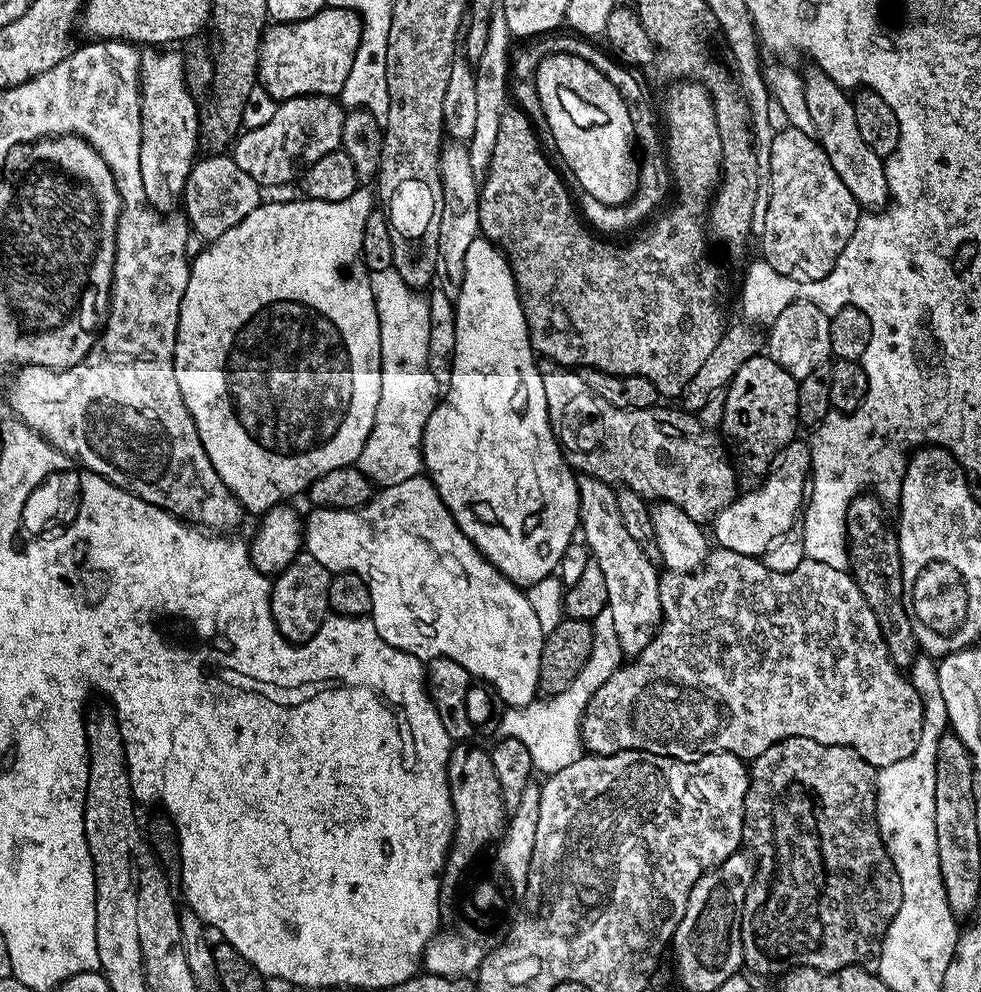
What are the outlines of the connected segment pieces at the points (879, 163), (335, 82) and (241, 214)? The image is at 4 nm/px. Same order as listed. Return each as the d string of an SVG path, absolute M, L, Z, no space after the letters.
M816 70L813 71L813 76L810 74L804 76L804 89L806 90L806 106L810 109L810 118L814 121L814 135L820 141L820 145L824 147L826 158L830 158L830 166L834 166L834 171L838 173L838 178L842 178L842 182L846 182L846 190L850 190L850 194L854 194L856 203L864 210L880 210L889 203L890 197L888 194L888 183L886 182L886 174L884 173L884 160L878 155L874 154L874 150L870 150L870 146L866 146L866 141L862 139L862 134L858 131L858 118L854 118L854 106L852 105L852 96L849 95L845 89L837 86L828 75L824 72Z
M326 6L305 20L273 23L264 29L260 43L259 87L265 88L276 102L299 96L339 97L346 78L350 78L350 66L354 66L361 38L360 16L348 8Z
M208 154L197 159L186 178L182 212L191 231L195 235L197 232L204 242L211 242L226 234L226 230L236 228L238 222L246 218L246 214L260 207L260 192L261 185L256 184L254 178L250 178L250 174L246 174L246 170L242 170L242 166L238 166L238 162L231 155Z

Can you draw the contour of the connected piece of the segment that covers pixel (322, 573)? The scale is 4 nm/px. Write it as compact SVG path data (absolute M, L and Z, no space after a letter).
M301 554L291 560L272 580L270 610L276 629L288 639L289 644L304 644L314 638L314 634L318 634L322 622L330 615L328 599L332 578L333 573L328 572L322 562Z

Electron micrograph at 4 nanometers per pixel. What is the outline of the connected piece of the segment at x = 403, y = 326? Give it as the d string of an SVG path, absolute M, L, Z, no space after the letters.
M393 267L371 273L370 279L380 327L382 394L378 394L378 410L374 410L374 426L366 438L366 446L362 446L362 454L358 454L355 467L359 468L362 474L366 474L366 478L371 480L373 485L389 488L398 486L398 482L406 482L406 478L414 478L425 471L424 455L420 449L422 434L426 430L426 422L430 422L430 414L434 414L442 395L442 386L428 369L430 310L427 299L417 289L411 288L404 282L402 274L398 274Z

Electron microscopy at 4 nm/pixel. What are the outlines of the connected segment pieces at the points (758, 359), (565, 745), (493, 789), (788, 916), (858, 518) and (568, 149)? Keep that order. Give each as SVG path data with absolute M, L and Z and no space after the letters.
M761 354L750 358L740 367L738 374L734 374L732 383L723 393L723 435L736 443L736 448L740 451L739 467L744 467L755 478L763 477L767 473L779 452L797 435L797 383L771 356Z
M604 608L595 616L592 621L592 633L594 640L591 642L590 658L566 691L537 697L524 707L507 707L505 713L499 715L497 737L502 740L517 738L518 742L522 742L530 753L533 769L537 773L542 772L544 776L558 773L580 760L584 754L580 728L585 708L598 688L623 665L624 655L609 608Z
M468 742L457 743L448 756L448 789L456 811L456 829L440 877L440 898L444 902L455 898L460 875L471 866L472 859L487 844L495 845L506 828L506 809L502 802L502 790L498 786L498 774L494 774L491 751L487 747L472 746Z
M791 736L770 745L765 752L758 754L756 759L751 761L748 793L744 803L744 840L747 847L748 844L752 847L750 852L754 857L754 871L740 919L744 968L747 971L757 972L760 976L768 976L771 972L779 973L781 970L790 968L813 968L823 972L837 972L840 968L867 965L869 963L867 960L871 956L873 959L879 953L884 931L894 918L892 912L898 914L896 900L900 900L900 884L896 884L897 876L892 876L894 862L888 857L888 851L880 837L880 831L876 825L876 808L848 808L852 802L852 755L854 753L856 752L846 744L823 744L814 742L814 738Z
M875 494L856 496L848 507L848 562L850 575L868 603L868 610L878 618L890 658L904 670L918 655L918 645L902 598L900 537L884 513L885 505Z
M551 52L549 56L544 56L542 62L536 71L536 93L538 94L538 102L542 102L542 110L544 111L544 122L550 126L550 130L554 134L554 142L560 151L561 161L572 171L574 179L580 183L579 191L593 195L600 203L609 205L624 204L635 194L635 190L639 185L638 156L634 151L634 135L632 132L632 124L630 122L630 113L626 108L626 102L622 100L622 95L618 94L618 90L611 84L610 79L606 75L600 73L590 61L584 61L574 54L566 54L565 52Z

